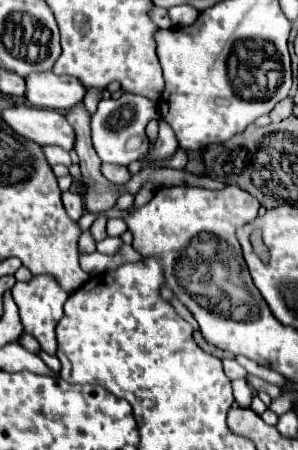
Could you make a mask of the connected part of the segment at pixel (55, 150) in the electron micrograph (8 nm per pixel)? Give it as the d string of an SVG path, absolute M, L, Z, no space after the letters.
M45 146L43 152L45 152L45 156L47 156L47 160L49 160L51 166L55 166L55 164L65 164L67 168L71 166L69 152L65 152L63 148L59 148L59 146Z

